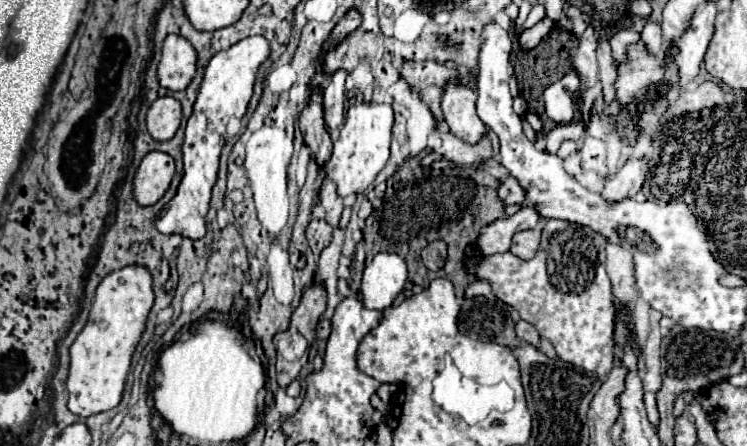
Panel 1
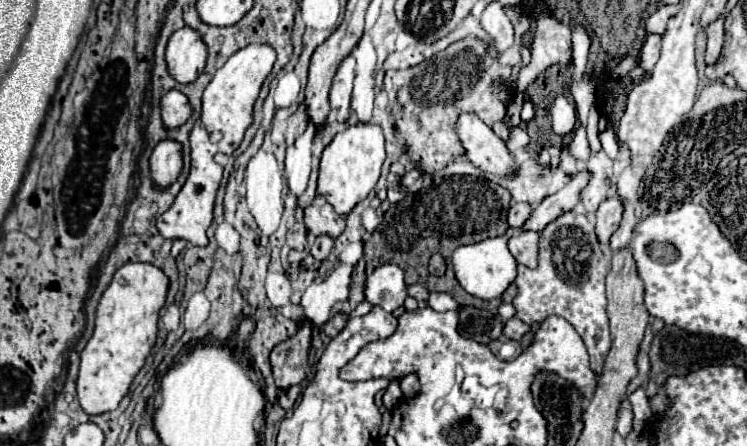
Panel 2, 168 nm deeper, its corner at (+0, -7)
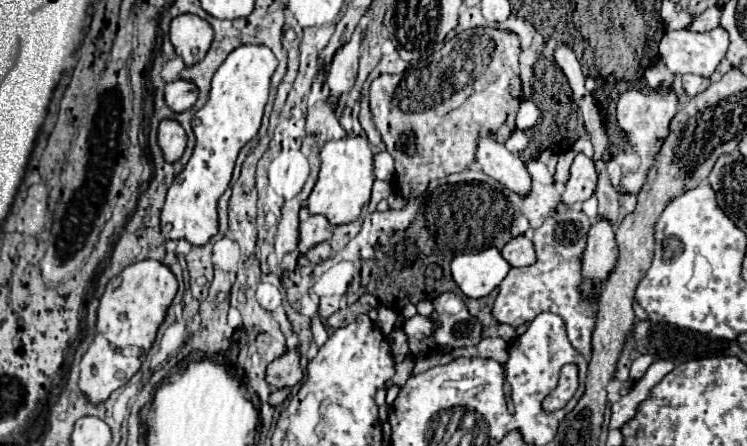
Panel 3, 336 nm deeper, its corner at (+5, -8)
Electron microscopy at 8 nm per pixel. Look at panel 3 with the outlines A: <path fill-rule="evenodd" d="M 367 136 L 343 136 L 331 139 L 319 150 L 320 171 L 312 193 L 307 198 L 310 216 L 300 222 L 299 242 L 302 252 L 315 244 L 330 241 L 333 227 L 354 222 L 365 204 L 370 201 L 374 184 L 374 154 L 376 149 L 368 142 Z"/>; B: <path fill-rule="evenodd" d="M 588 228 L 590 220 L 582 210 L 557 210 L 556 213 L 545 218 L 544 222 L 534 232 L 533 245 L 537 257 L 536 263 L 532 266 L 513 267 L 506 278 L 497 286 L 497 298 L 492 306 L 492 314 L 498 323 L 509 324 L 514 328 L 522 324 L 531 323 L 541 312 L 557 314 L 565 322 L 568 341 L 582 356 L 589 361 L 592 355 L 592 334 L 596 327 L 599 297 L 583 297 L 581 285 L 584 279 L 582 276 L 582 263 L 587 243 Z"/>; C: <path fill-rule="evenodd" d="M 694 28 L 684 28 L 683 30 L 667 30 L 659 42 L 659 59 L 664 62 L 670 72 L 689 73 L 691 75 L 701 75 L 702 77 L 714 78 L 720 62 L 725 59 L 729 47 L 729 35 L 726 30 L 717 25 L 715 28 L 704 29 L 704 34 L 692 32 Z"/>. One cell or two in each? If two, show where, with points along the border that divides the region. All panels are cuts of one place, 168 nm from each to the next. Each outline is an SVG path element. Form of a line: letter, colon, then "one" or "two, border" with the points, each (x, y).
A: two, border (310, 214), (323, 215), (333, 226)
B: one
C: one

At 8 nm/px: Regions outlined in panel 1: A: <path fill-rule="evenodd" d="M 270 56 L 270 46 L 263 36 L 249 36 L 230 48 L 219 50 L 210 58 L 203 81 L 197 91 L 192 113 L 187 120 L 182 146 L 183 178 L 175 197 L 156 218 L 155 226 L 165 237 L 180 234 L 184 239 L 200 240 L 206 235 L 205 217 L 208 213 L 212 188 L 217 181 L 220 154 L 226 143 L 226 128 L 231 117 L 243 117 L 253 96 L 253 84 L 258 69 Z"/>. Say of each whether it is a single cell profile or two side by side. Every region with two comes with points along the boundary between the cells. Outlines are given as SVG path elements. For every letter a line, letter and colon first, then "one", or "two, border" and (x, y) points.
A: one

